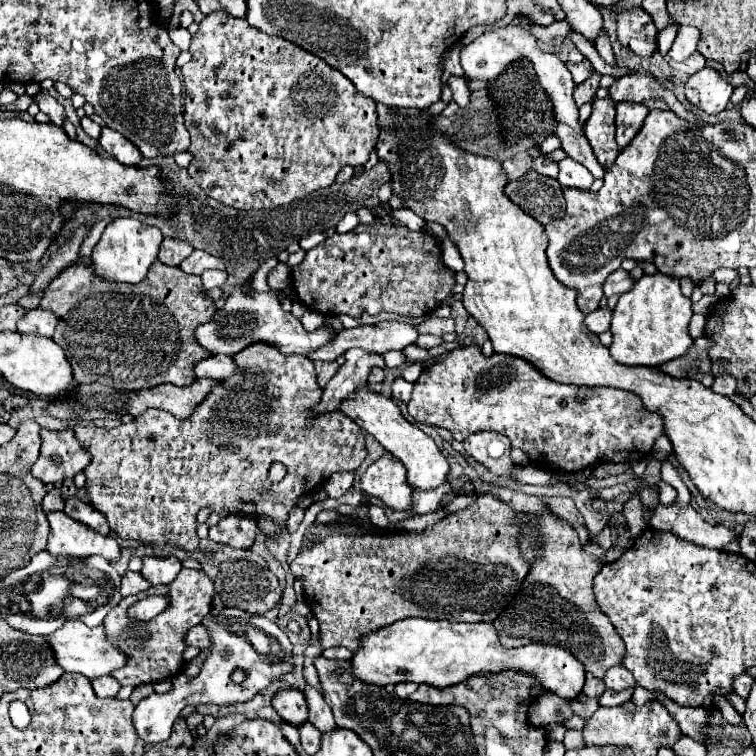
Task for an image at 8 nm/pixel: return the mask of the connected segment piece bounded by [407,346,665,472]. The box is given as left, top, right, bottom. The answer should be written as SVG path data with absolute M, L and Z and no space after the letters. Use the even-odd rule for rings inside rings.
M461 346L449 352L441 362L423 368L423 374L413 384L413 396L407 404L409 414L429 426L441 426L451 432L455 440L465 440L471 432L493 430L505 434L513 448L521 448L529 462L541 470L579 472L599 462L639 462L651 458L655 440L665 434L665 422L659 414L647 412L637 394L617 388L579 388L559 384L541 374L531 362L511 356L493 354L483 356L479 346Z

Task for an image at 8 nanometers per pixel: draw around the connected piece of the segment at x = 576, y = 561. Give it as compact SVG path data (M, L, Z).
M549 510L533 514L535 524L521 528L519 546L529 560L531 570L515 598L513 608L493 622L499 642L505 648L517 648L527 644L551 644L569 650L595 678L605 674L605 668L621 664L625 656L625 644L615 632L611 620L601 612L595 594L593 578L601 570L603 562L587 554L579 542L575 528Z

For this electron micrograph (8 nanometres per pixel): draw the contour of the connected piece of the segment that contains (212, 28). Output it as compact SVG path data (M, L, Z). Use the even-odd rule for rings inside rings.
M217 10L201 20L199 30L191 40L189 52L193 54L193 60L185 64L181 72L183 72L183 82L185 82L185 126L193 140L189 152L195 156L195 160L191 160L187 170L189 170L189 176L207 192L207 196L227 206L241 208L241 210L261 210L261 208L289 204L297 198L303 198L305 194L313 190L327 188L329 184L333 184L337 172L343 166L363 166L369 158L369 152L375 148L377 138L379 138L379 124L377 124L377 110L375 110L373 98L361 94L353 86L353 82L349 82L339 70L331 68L325 60L317 58L315 54L301 50L297 44L279 36L269 36L249 26L245 18L235 18L235 16L229 16L229 12L225 10Z

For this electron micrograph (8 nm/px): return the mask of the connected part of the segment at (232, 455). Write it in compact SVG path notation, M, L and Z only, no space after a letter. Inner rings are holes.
M255 342L255 344L249 344L247 348L243 348L237 356L235 356L237 364L241 364L241 372L237 372L237 376L231 376L229 380L223 380L219 382L219 388L215 388L211 394L209 394L209 400L205 400L205 404L199 404L197 406L197 412L193 412L193 416L189 420L177 420L173 414L169 412L161 412L161 410L147 410L143 412L139 418L135 418L133 422L129 424L121 424L117 428L95 428L95 426L75 426L73 432L75 432L75 438L79 440L79 444L91 454L91 462L89 466L83 470L87 482L85 482L85 490L89 492L89 498L91 498L91 504L103 512L109 520L109 526L111 530L115 530L121 538L131 538L131 540L137 540L141 544L163 544L163 542L171 542L171 544L177 544L185 550L197 550L199 546L199 536L197 536L197 512L205 506L209 506L213 512L229 512L229 514L247 514L247 516L271 516L277 524L281 524L281 528L271 534L271 536L277 536L285 530L285 522L287 522L287 514L289 510L297 504L297 498L305 492L313 492L317 490L333 472L349 472L349 470L355 470L359 468L359 464L363 462L365 458L365 438L363 438L363 432L361 428L351 420L347 418L343 412L331 412L331 414L325 414L325 416L319 416L313 424L307 424L307 410L309 406L317 404L317 400L321 398L321 386L317 382L317 372L315 372L315 366L313 362L307 358L307 356L301 356L301 354L283 354L279 352L275 346L271 344L261 344L261 342ZM273 462L283 462L287 466L287 476L275 484L267 478L267 470Z

